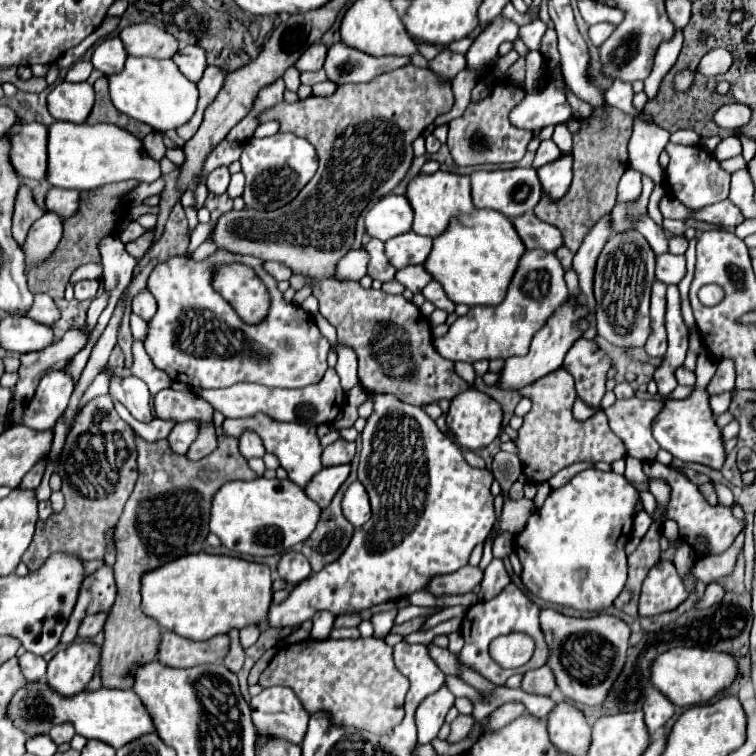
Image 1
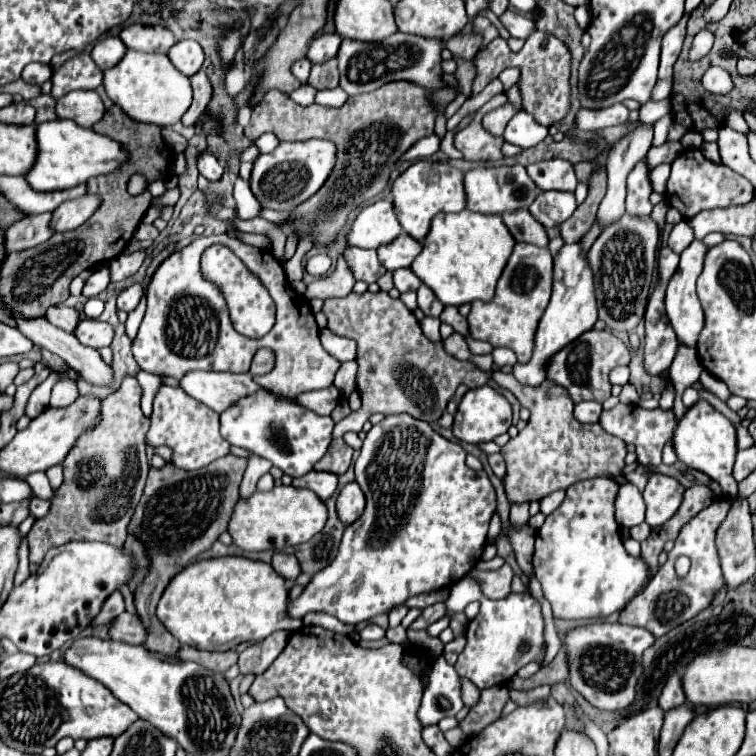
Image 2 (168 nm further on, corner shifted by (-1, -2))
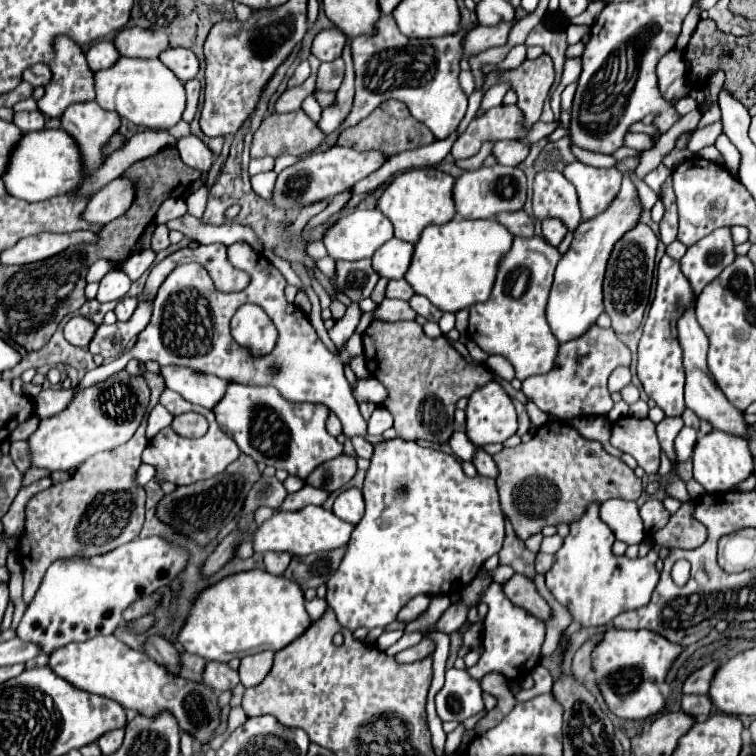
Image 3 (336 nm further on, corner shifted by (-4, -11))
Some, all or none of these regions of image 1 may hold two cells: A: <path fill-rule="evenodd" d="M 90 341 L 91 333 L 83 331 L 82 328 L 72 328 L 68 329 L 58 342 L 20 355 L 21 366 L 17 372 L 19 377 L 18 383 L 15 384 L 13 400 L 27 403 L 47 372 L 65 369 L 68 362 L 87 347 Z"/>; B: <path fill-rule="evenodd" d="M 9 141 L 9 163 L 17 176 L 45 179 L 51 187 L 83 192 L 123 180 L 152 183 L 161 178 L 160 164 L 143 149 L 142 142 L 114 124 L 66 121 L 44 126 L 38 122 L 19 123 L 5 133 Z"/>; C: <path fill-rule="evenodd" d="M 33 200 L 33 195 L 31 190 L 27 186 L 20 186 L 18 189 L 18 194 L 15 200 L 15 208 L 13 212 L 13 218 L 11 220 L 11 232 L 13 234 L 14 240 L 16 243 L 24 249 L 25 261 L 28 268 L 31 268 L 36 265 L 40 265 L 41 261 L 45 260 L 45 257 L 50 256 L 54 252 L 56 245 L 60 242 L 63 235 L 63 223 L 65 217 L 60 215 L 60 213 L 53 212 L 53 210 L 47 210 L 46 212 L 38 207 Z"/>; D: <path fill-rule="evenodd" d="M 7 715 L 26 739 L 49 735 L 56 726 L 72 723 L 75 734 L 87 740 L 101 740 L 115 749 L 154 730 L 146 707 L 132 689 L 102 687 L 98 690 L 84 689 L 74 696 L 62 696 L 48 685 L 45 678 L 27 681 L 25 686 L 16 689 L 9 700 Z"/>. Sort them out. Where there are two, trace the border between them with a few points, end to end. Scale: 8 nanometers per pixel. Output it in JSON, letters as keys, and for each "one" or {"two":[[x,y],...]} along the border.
{"A":"one","B":{"two":[[47,127],[46,153],[45,179]]},"C":{"two":[[45,213],[28,229],[21,247]]},"D":"one"}

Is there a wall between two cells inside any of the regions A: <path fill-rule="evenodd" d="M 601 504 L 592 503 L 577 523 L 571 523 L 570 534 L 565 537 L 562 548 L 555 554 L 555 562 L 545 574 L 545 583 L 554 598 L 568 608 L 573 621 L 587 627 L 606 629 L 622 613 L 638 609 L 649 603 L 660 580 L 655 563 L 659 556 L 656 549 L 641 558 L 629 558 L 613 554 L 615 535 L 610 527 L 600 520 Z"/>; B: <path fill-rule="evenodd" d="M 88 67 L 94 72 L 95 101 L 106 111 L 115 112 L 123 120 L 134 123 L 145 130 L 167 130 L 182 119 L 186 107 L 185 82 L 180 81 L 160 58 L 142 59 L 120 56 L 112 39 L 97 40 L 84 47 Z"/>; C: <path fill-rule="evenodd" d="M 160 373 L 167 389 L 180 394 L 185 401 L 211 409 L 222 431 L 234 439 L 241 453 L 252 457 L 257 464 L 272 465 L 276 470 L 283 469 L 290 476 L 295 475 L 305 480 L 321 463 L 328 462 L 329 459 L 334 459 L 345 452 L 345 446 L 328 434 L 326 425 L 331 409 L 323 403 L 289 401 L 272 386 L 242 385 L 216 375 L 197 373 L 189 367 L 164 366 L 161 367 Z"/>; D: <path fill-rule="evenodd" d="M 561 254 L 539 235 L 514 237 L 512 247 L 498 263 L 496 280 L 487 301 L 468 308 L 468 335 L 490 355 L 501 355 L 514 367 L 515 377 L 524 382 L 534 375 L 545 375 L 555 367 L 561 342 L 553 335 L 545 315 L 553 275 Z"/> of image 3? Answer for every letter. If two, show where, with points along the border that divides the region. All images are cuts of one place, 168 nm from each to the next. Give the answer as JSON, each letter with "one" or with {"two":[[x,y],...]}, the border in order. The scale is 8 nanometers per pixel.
{"A":"one","B":{"two":[[120,56],[114,64],[94,72]]},"C":{"two":[[229,381],[223,397],[212,409]]},"D":"one"}

